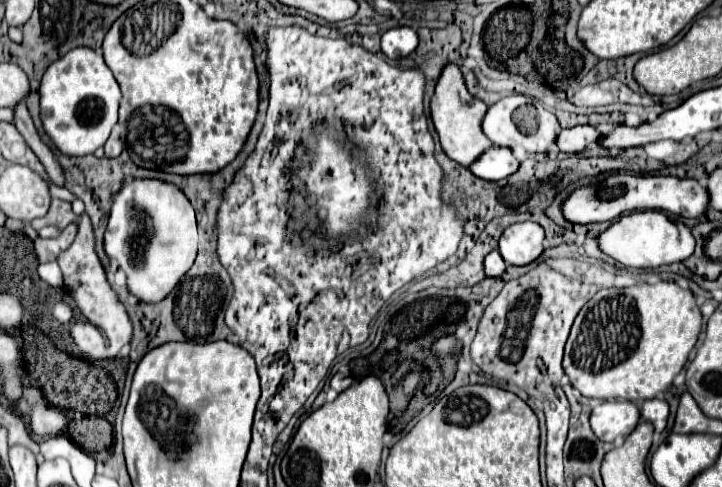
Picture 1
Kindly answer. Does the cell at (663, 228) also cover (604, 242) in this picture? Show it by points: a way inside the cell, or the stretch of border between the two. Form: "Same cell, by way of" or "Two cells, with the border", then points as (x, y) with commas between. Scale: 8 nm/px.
Same cell, by way of (634, 241)

